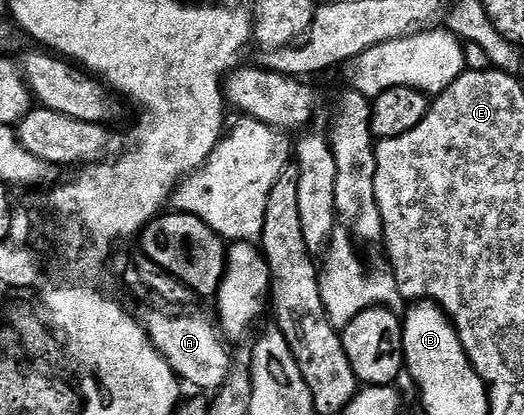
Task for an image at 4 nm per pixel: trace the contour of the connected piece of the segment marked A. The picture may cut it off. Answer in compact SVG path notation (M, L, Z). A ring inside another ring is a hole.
M161 307L156 308L143 317L145 332L148 333L154 347L162 353L167 363L177 372L178 378L186 386L194 385L197 388L194 390L197 391L220 390L229 378L231 360L229 361L229 353L225 350L226 342L215 328L214 322L204 321L201 317L172 317L169 314L172 312Z

